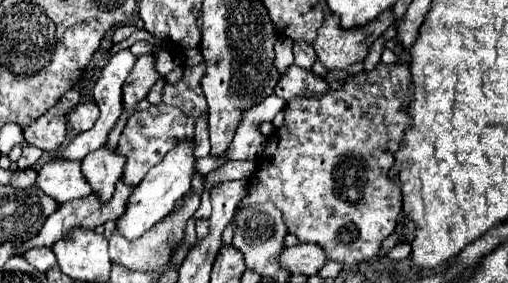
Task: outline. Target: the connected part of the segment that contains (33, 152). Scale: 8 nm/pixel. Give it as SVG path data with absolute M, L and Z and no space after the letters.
M24 146L24 150L22 150L22 156L20 156L20 160L16 162L18 164L18 168L30 168L30 166L34 166L38 160L40 160L40 156L42 156L42 150L40 148L30 148L30 146Z

